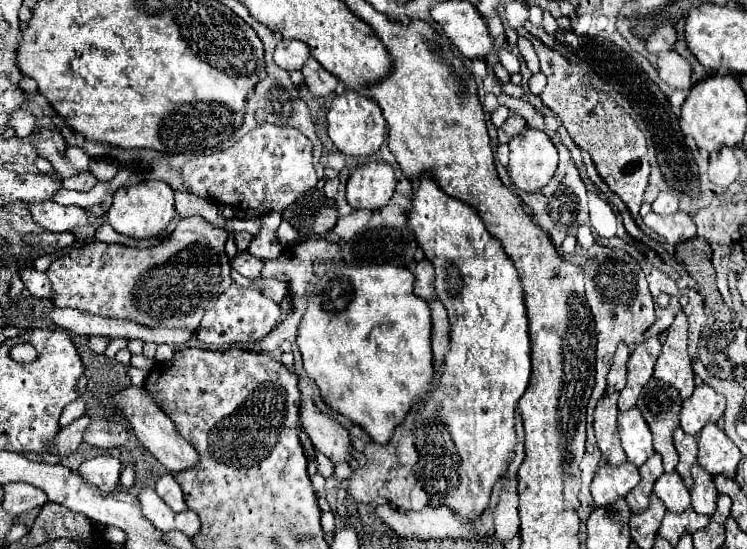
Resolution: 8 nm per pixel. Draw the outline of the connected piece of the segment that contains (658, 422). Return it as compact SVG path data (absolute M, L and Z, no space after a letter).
M651 377L651 381L643 387L637 407L653 433L653 447L657 453L661 453L665 471L667 473L675 471L677 451L673 447L673 431L679 427L679 411L681 411L679 391Z

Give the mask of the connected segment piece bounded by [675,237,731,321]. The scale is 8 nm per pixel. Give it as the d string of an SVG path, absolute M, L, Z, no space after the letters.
M699 237L679 243L675 249L675 259L697 281L697 289L705 299L705 305L711 309L711 313L719 321L731 321L729 307L721 299L721 293L717 291L717 285L715 285L715 269L711 265L709 243Z

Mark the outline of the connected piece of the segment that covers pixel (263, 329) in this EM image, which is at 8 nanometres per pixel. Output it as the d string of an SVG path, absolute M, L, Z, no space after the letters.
M232 283L227 293L215 299L215 305L205 313L201 327L197 331L197 339L207 343L213 349L221 349L225 345L235 343L251 343L263 339L279 321L279 305L267 297L263 297L257 289L241 289Z

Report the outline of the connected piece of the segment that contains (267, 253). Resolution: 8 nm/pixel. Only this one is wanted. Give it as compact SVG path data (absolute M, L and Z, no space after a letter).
M267 213L267 215L263 215L261 217L261 225L263 225L263 229L261 229L261 233L251 241L251 245L249 245L249 253L251 255L255 255L257 259L261 259L261 261L267 261L267 259L277 259L279 257L279 253L283 253L283 245L277 241L277 237L275 237L275 231L277 231L277 227L279 227L279 223L281 223L281 215L279 213Z

